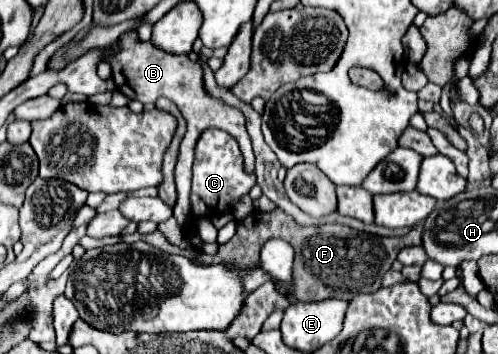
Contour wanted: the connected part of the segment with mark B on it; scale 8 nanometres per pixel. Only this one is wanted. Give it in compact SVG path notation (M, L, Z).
M127 31L117 39L117 45L121 47L117 53L103 53L103 61L109 61L113 69L113 81L119 87L117 91L125 93L129 99L137 99L143 105L145 103L155 103L159 97L171 99L181 115L187 121L187 131L185 137L181 139L179 145L179 155L177 155L177 165L175 165L175 185L179 199L173 207L173 215L181 227L189 223L189 191L191 191L191 157L193 157L193 147L199 139L199 135L207 127L219 127L227 133L231 133L245 157L245 169L253 171L255 169L255 157L253 157L253 147L251 147L251 137L245 129L245 117L241 111L223 105L221 101L209 97L203 89L203 75L201 75L201 65L197 61L191 61L187 55L169 55L167 51L161 51L159 47L153 47L151 41L141 41L137 31Z

